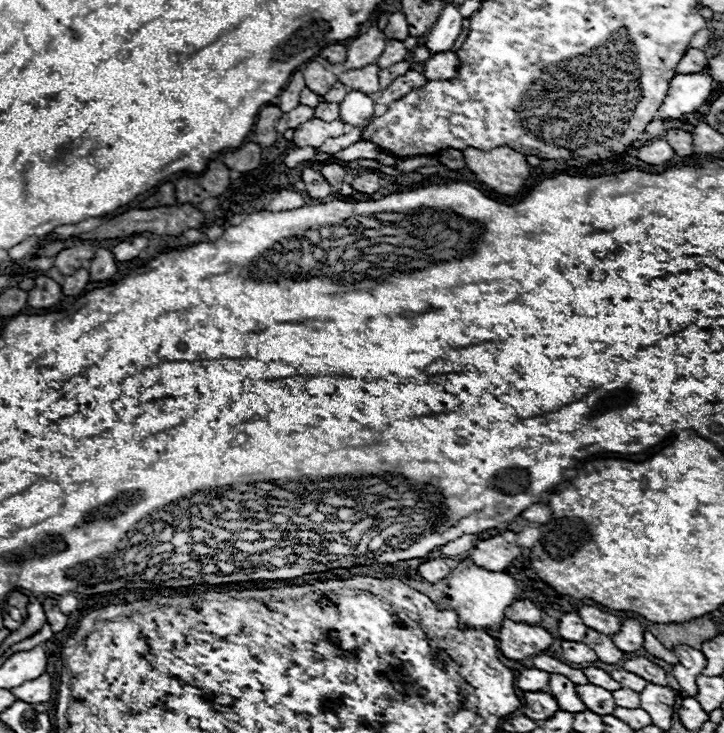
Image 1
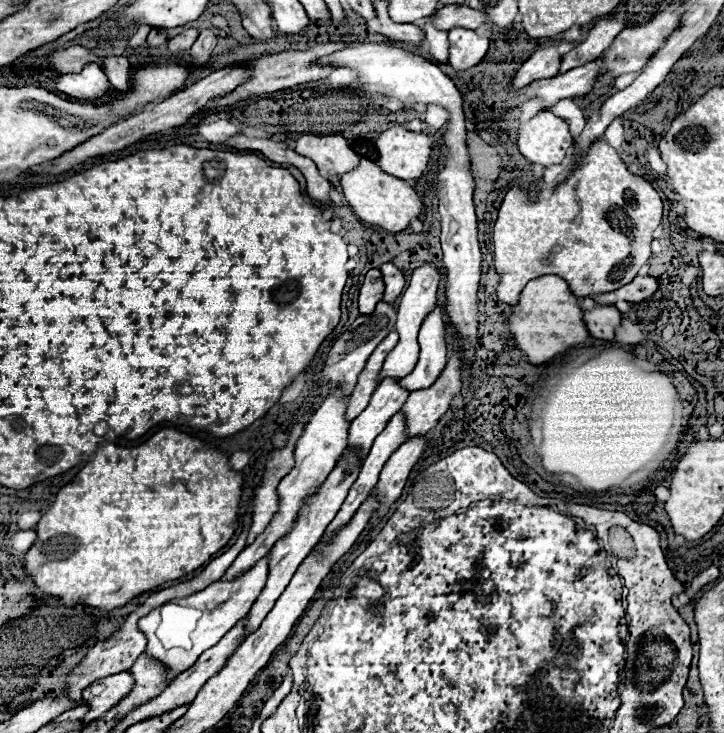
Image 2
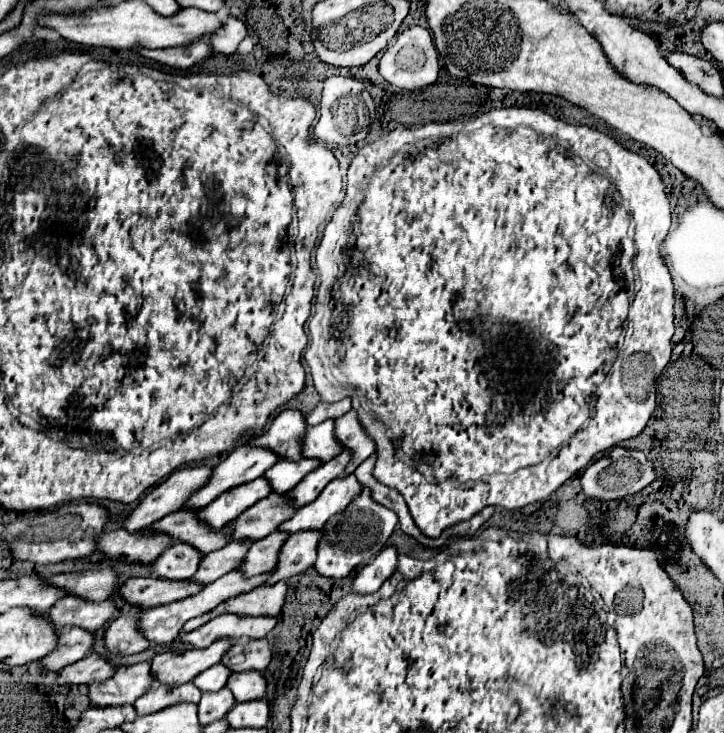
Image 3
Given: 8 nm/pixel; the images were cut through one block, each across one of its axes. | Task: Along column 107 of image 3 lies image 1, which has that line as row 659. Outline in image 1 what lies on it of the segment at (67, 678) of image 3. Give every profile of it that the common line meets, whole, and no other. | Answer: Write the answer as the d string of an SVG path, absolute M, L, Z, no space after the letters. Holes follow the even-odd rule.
M650 632L644 634L644 648L646 648L652 656L656 656L656 658L668 662L668 664L678 664L678 656L676 656L672 650L668 650L668 648L666 648L654 634L650 634Z

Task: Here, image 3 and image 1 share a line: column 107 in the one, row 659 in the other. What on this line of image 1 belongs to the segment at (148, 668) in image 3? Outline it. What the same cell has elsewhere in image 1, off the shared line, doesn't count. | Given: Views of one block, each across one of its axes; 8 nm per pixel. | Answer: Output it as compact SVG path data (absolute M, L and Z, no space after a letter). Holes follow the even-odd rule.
M676 646L674 652L680 658L680 664L674 666L674 676L680 682L682 690L688 692L688 696L696 696L698 694L696 676L702 672L702 668L706 668L706 658L702 652L690 646Z

